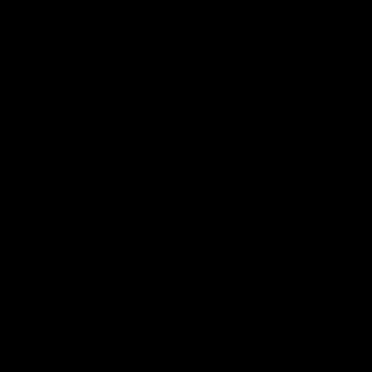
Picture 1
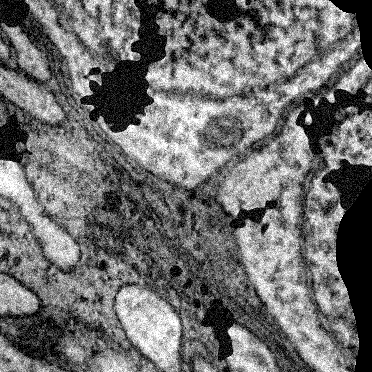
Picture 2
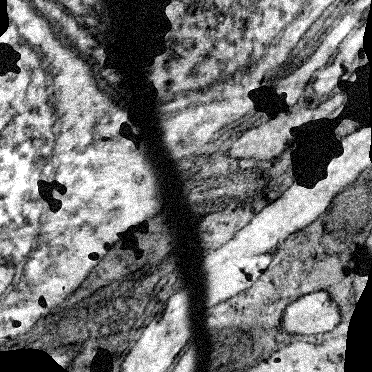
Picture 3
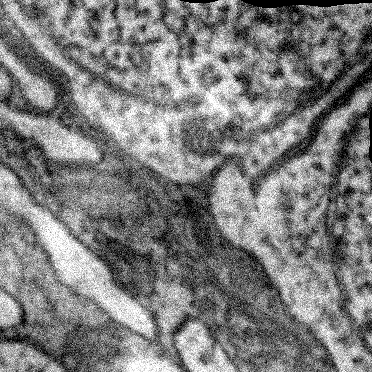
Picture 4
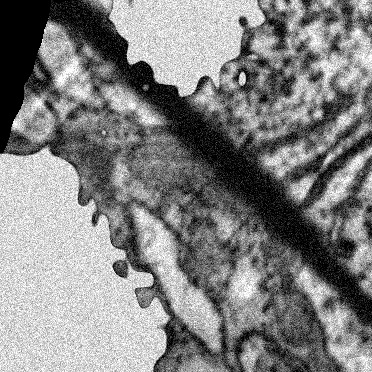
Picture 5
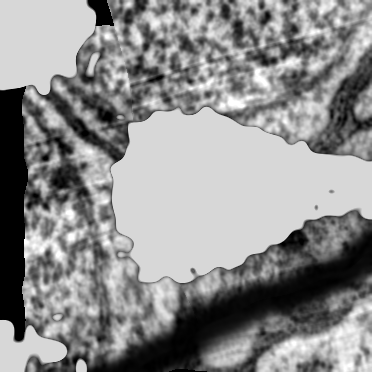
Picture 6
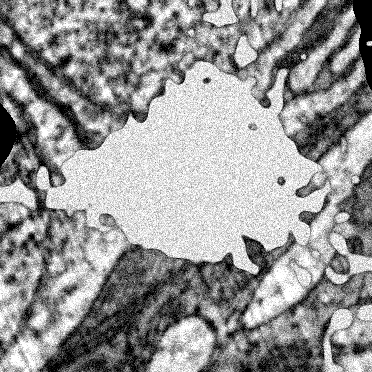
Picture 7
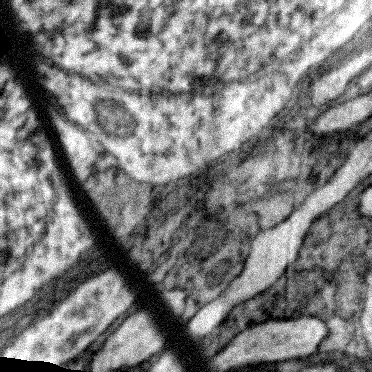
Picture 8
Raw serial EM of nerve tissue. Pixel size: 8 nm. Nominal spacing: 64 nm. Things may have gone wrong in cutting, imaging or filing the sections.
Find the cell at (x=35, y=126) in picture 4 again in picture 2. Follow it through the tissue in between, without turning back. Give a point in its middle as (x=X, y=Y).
(x=20, y=91)

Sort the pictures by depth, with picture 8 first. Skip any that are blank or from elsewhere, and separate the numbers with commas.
8, 2, 6, 7, 3, 4, 5

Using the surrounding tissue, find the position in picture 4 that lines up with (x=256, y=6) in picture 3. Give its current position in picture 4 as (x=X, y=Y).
(x=76, y=7)

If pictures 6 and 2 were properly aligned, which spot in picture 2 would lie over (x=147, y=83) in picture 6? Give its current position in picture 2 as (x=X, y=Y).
(x=249, y=66)

